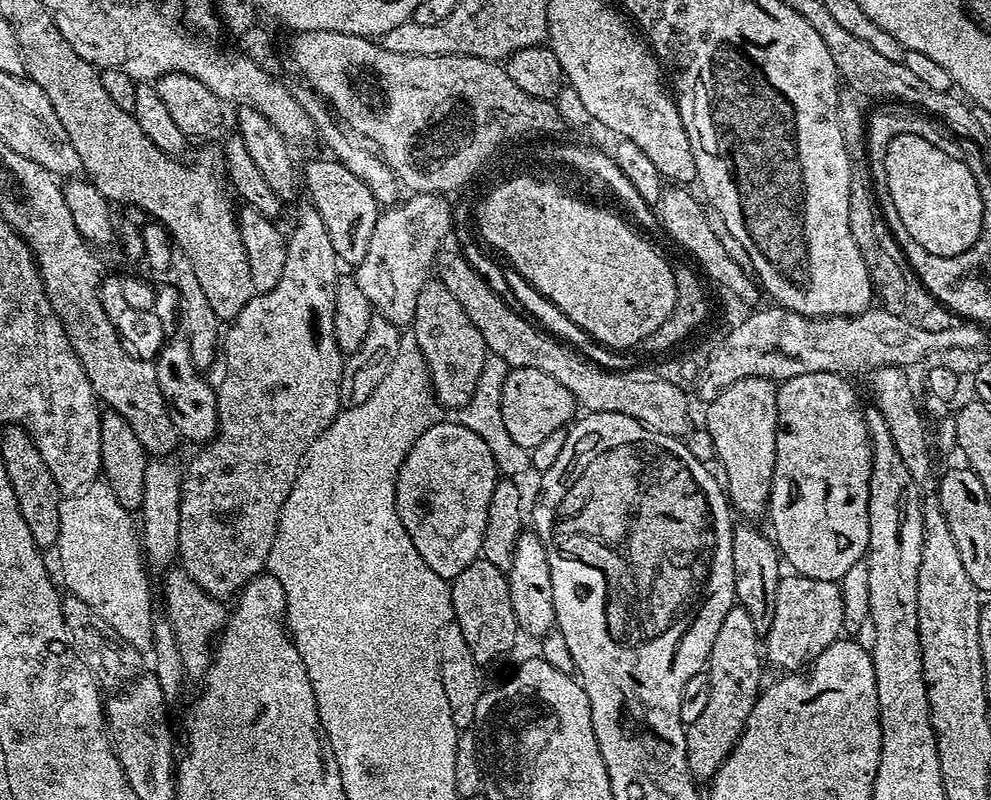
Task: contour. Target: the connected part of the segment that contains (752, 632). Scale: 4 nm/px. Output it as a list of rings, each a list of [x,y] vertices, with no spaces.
[[[734,606],[722,618],[722,627],[710,646],[706,671],[710,678],[710,698],[706,711],[686,728],[686,750],[688,765],[697,781],[708,782],[726,762],[732,747],[740,741],[750,710],[762,691],[760,684],[760,660],[762,664],[762,633],[756,629],[750,614]]]

